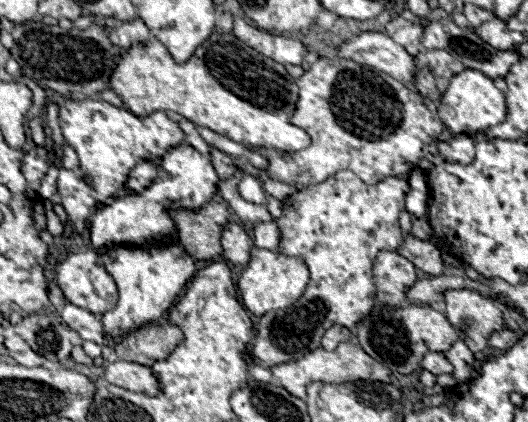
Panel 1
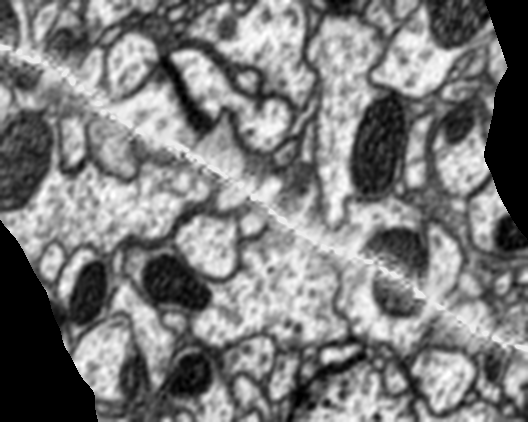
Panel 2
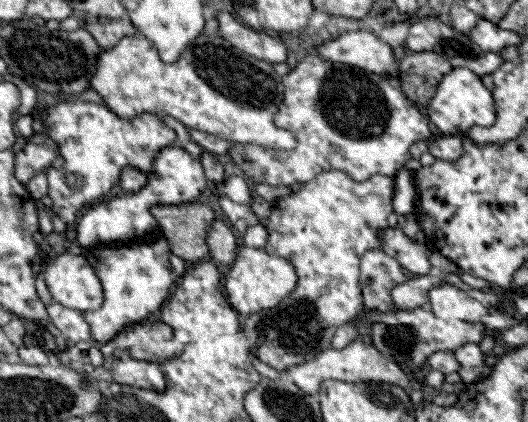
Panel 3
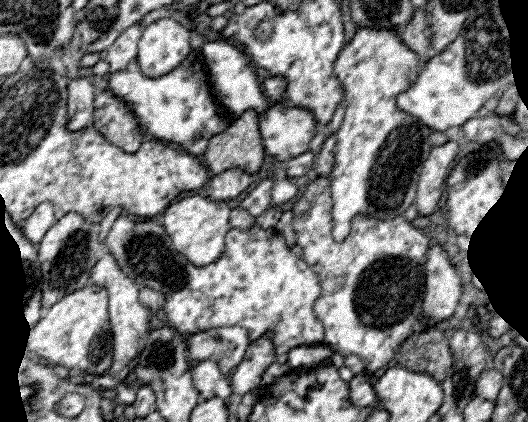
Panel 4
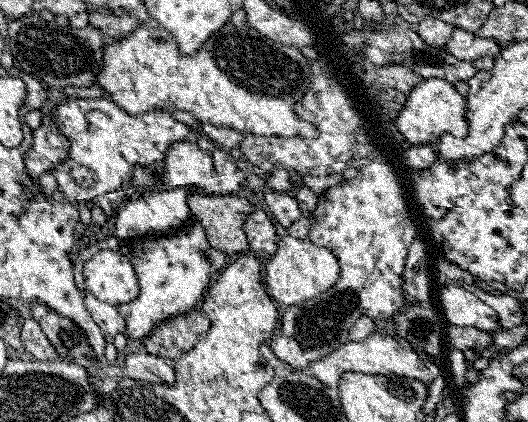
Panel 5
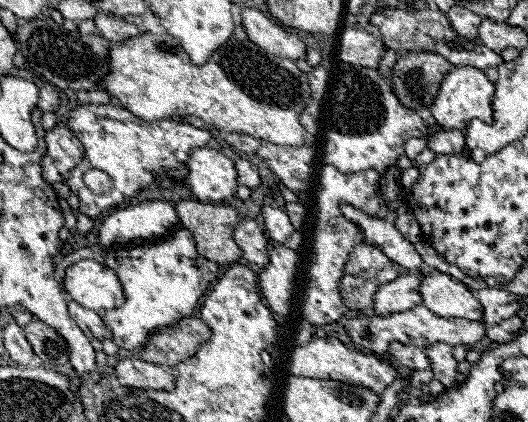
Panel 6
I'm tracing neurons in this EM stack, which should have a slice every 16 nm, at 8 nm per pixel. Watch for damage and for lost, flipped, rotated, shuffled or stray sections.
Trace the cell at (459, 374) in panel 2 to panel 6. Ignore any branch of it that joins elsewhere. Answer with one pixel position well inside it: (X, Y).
(465, 96)

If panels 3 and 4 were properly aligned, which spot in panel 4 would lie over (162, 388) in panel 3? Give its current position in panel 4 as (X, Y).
(69, 129)

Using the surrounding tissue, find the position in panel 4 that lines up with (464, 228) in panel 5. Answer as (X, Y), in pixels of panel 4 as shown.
(289, 415)

